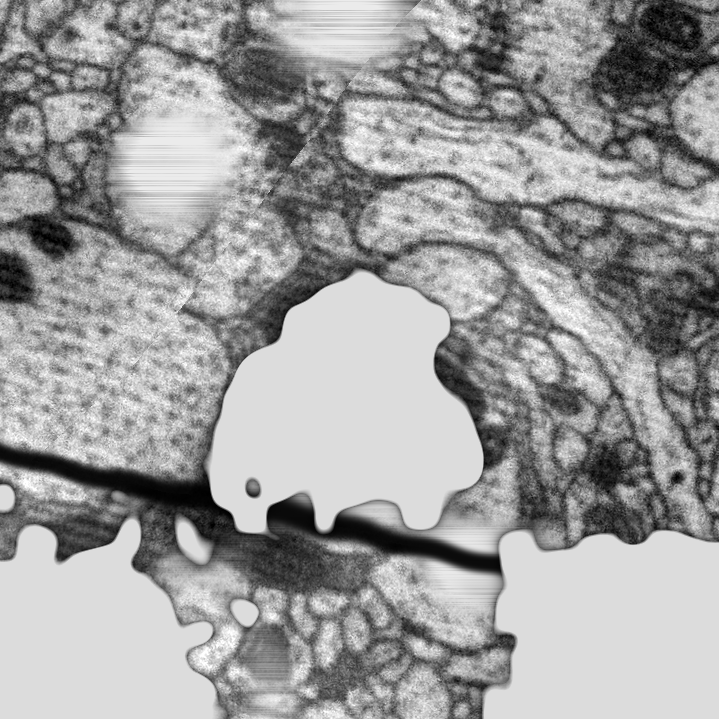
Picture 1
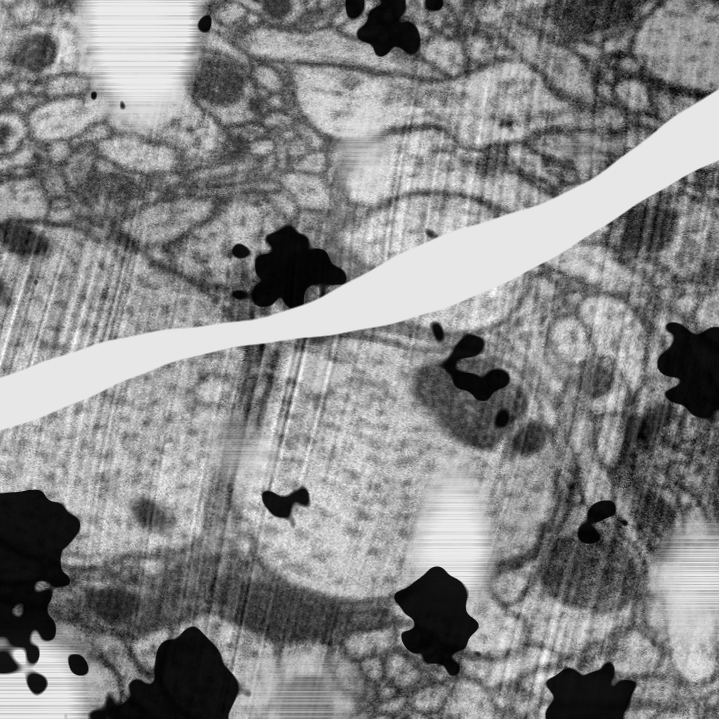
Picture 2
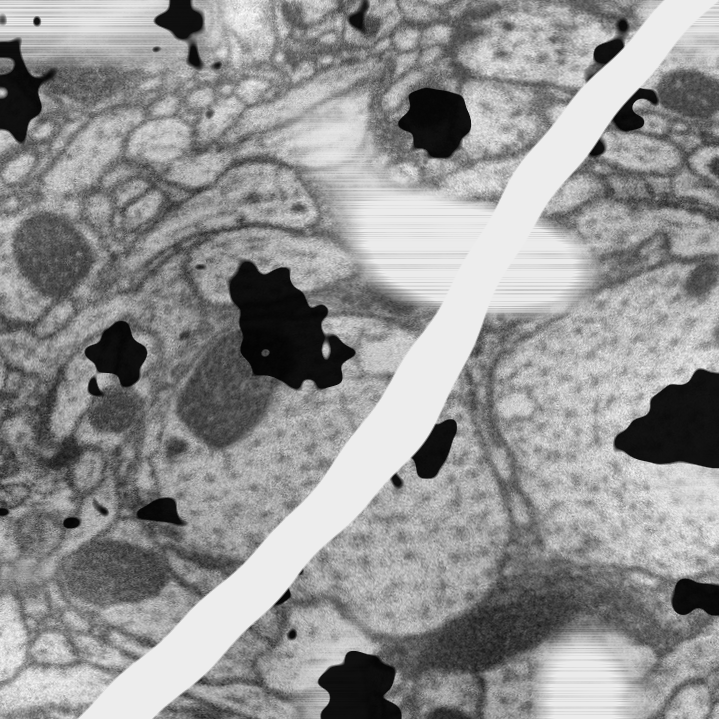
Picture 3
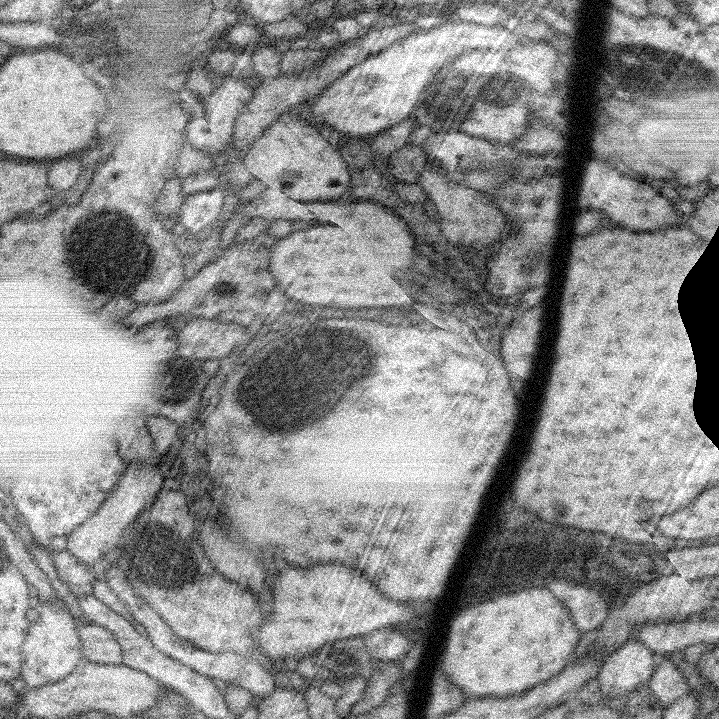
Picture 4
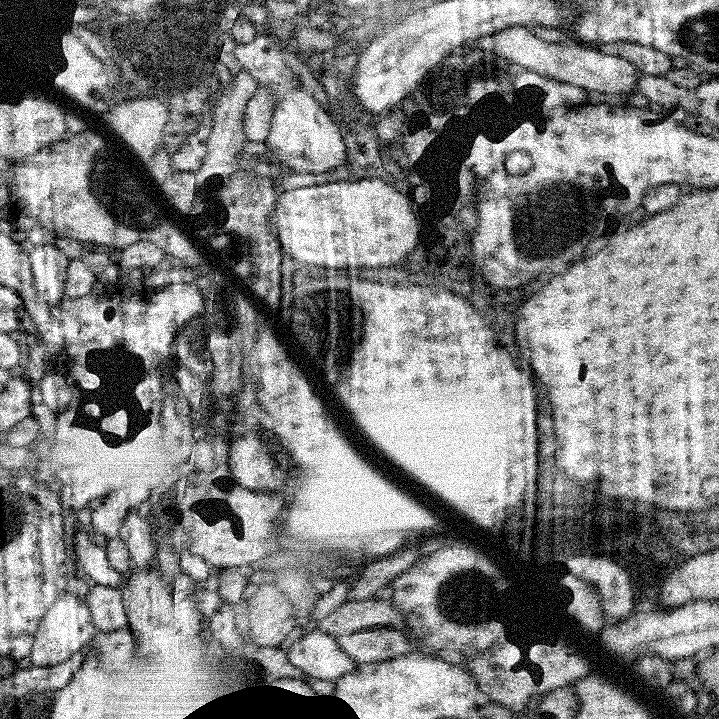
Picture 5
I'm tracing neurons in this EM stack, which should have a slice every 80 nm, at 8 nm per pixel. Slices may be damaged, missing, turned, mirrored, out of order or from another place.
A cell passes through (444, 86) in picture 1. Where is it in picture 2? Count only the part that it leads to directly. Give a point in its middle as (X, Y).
(448, 55)

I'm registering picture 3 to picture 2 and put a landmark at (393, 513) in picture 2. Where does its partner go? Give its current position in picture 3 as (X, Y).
(354, 536)

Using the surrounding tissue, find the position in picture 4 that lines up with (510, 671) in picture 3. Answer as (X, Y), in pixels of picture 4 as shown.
(467, 624)

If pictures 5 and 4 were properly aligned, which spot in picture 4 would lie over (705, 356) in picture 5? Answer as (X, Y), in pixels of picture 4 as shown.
(625, 386)

